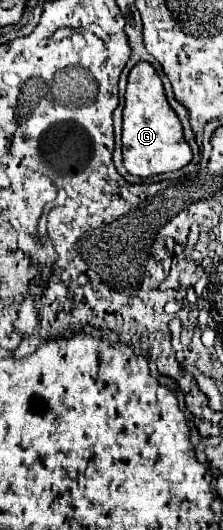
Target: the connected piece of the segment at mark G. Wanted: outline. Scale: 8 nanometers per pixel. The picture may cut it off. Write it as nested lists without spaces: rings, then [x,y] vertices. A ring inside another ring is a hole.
[[[138,62],[128,74],[122,128],[124,128],[122,132],[124,168],[134,176],[152,178],[156,174],[174,172],[184,168],[192,160],[192,150],[184,140],[182,126],[174,110],[166,102],[162,80],[148,62]]]

